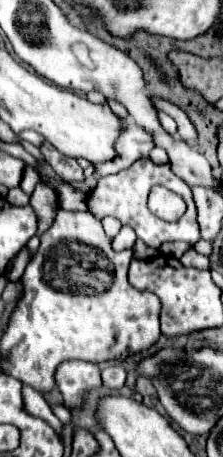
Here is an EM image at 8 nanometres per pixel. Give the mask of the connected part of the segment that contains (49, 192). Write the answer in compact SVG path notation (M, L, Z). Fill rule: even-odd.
M38 182L36 190L34 190L32 198L30 198L30 206L34 208L34 212L38 216L38 232L36 232L36 236L42 236L52 226L56 210L58 210L56 192L48 184Z

